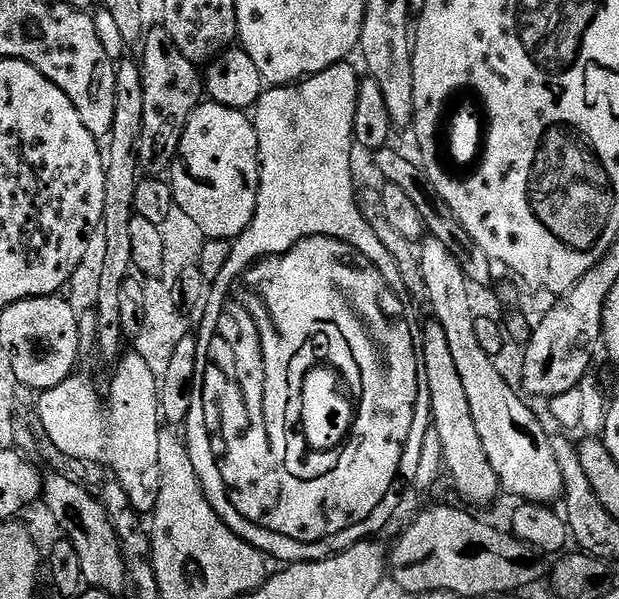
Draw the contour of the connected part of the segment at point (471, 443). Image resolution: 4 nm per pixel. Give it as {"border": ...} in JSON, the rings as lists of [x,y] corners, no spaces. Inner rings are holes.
{"border":[[[435,319],[423,326],[424,346],[419,356],[422,362],[422,381],[428,387],[427,404],[430,406],[430,417],[442,443],[444,456],[443,468],[447,476],[452,476],[452,485],[456,493],[464,501],[472,505],[488,505],[496,496],[501,496],[500,480],[494,475],[494,467],[490,467],[490,459],[486,459],[486,451],[482,447],[482,439],[478,439],[478,427],[474,427],[474,419],[470,415],[470,402],[466,400],[466,390],[462,387],[462,375],[458,375],[458,366],[450,355],[450,342],[446,339],[446,331]]]}

